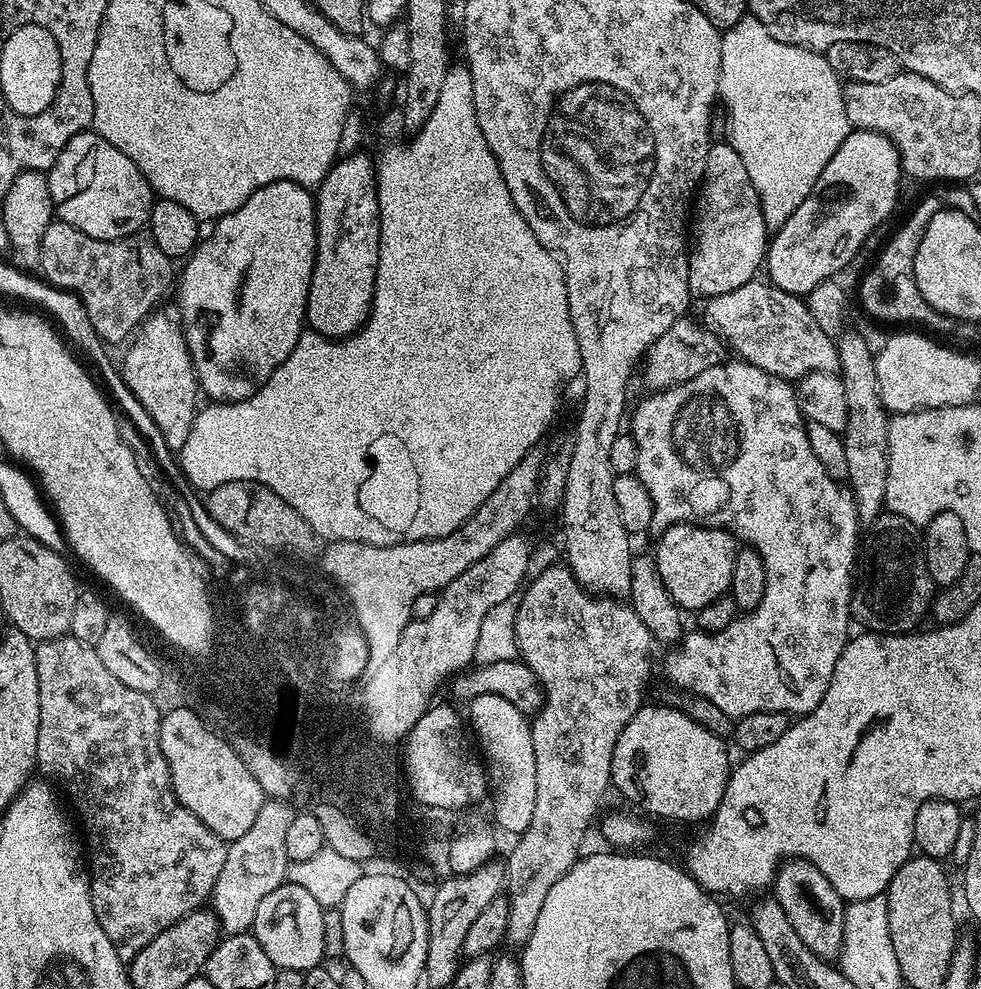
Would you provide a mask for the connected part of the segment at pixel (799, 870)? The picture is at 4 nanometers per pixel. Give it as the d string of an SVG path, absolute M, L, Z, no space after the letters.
M788 858L776 869L774 881L774 899L782 910L786 910L786 918L790 918L790 926L798 933L798 938L810 946L810 950L818 958L829 962L839 957L844 947L844 909L845 901L830 886L826 874L818 870L809 860Z

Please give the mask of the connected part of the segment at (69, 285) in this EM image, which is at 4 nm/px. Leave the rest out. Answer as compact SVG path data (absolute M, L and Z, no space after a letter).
M53 219L42 235L38 268L41 273L44 271L43 279L53 287L72 292L80 298L81 302L85 304L86 312L89 314L90 322L94 324L97 334L106 345L113 346L113 344L120 343L123 345L148 319L153 309L159 305L156 303L163 298L164 291L171 284L173 287L172 264L174 264L173 257L162 254L162 250L158 250L151 235L137 234L117 240L90 238L90 234L82 234L82 230L61 220Z

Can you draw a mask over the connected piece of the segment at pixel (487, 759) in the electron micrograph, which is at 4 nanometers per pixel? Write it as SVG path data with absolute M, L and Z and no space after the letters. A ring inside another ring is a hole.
M498 694L475 696L467 705L472 719L471 731L480 739L479 751L490 781L490 801L495 827L519 834L528 829L532 817L534 765L532 762L532 730L525 713L518 711ZM484 751L484 752L483 752Z

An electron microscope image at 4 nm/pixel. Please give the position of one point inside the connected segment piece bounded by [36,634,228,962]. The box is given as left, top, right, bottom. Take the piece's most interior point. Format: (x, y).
(151, 861)

